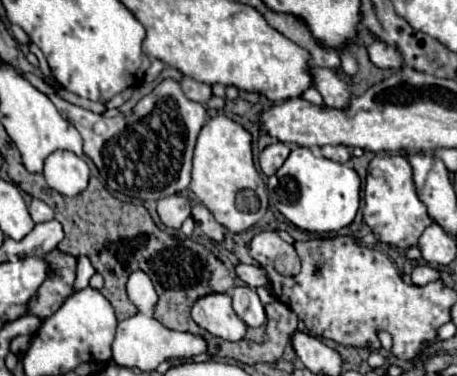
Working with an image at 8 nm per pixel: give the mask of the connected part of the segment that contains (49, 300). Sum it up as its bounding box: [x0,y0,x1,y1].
[30,250,76,320]

